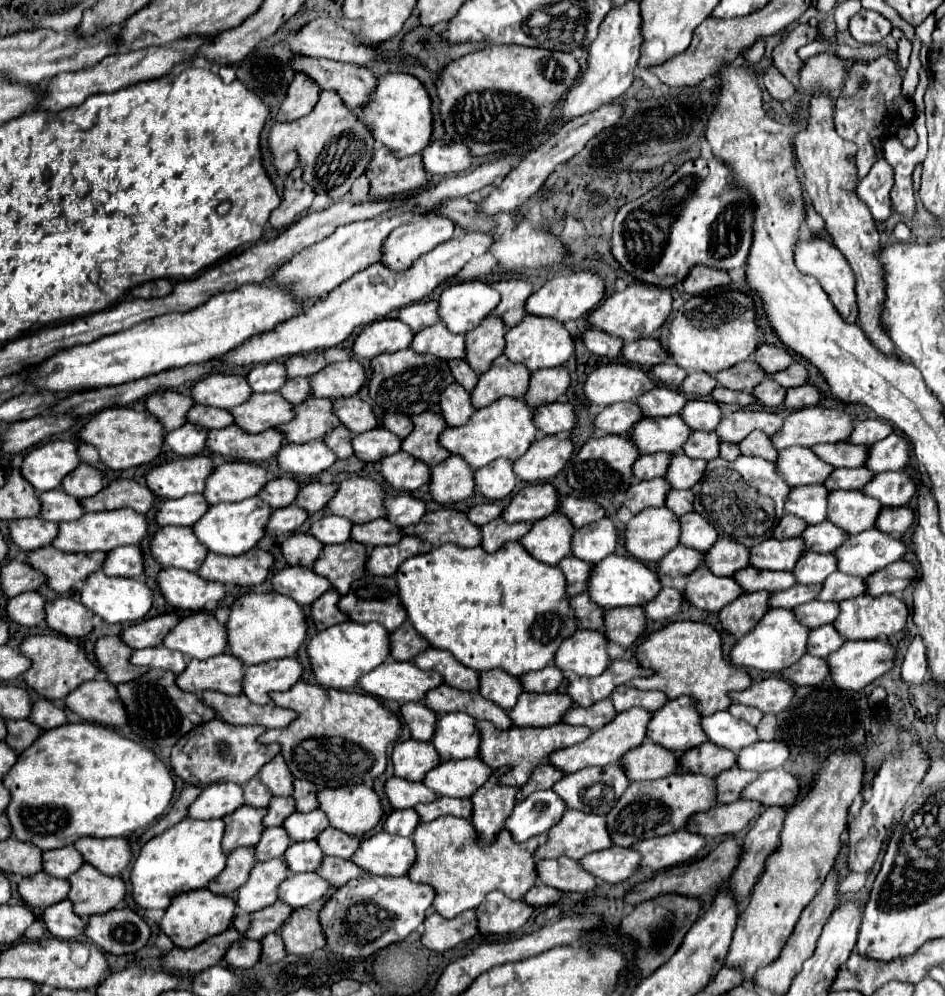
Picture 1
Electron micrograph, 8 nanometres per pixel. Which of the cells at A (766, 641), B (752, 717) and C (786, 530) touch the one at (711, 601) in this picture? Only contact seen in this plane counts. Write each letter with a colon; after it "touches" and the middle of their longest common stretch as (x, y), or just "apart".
A: apart
B: apart
C: apart

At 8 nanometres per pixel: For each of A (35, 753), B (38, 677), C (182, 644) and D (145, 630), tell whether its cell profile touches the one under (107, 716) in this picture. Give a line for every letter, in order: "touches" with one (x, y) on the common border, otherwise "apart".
A: touches (100, 724)
B: touches (77, 686)
C: apart
D: apart

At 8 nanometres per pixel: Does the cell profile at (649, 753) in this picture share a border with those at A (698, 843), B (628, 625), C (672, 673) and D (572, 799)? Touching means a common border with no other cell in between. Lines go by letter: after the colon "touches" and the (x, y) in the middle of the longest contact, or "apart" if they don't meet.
A: apart
B: apart
C: apart
D: touches (624, 772)

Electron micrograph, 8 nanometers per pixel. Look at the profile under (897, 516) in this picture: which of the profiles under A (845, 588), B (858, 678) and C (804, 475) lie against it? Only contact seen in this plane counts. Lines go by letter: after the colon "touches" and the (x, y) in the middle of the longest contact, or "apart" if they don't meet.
A: apart
B: apart
C: apart

